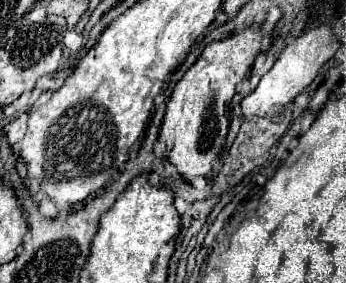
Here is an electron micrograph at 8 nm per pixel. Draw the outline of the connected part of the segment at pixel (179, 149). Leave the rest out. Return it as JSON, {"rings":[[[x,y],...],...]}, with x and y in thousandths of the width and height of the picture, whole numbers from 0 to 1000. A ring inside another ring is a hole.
{"rings":[[[723,95],[642,145],[601,152],[578,208],[503,307],[457,491],[480,512],[480,562],[538,647],[578,625],[607,633],[659,470],[659,371],[682,329],[682,300],[723,258],[723,237],[751,187],[757,131],[763,110],[751,95]]]}

